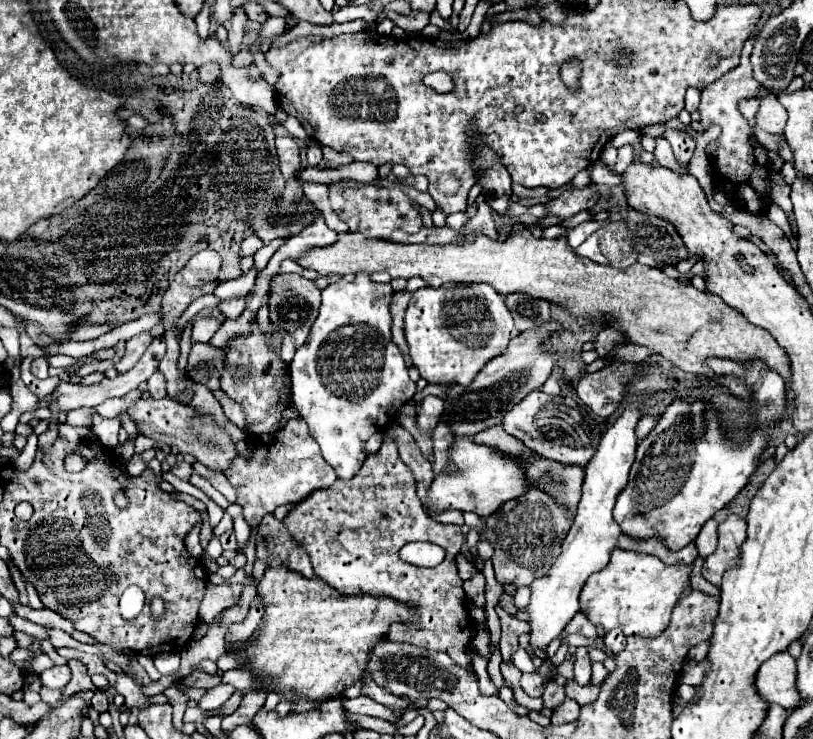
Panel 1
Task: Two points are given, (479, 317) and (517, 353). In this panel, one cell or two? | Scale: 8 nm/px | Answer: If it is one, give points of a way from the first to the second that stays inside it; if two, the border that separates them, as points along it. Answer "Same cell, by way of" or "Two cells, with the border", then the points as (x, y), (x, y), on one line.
Two cells, with the border (470, 384), (476, 377), (477, 371), (480, 371), (481, 367), (484, 367), (489, 359), (506, 352), (510, 340), (518, 337), (520, 332)

